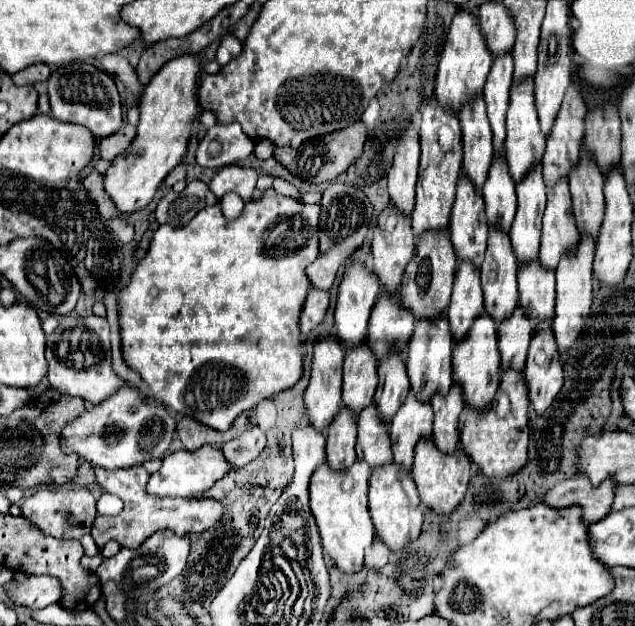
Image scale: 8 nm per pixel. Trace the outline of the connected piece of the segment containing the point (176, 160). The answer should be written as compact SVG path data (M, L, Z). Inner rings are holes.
M180 55L166 63L146 85L144 95L140 97L140 123L136 137L104 173L104 189L120 213L134 213L148 205L164 177L186 159L192 125L204 111L198 99L200 67L200 55Z

